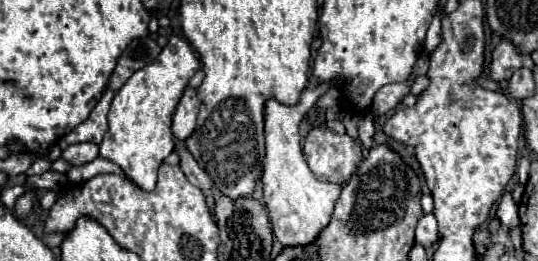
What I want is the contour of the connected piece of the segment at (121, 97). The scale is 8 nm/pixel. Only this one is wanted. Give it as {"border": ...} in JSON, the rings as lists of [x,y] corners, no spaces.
{"border":[[[173,35],[163,47],[159,57],[135,71],[131,79],[115,93],[107,121],[109,129],[103,137],[99,155],[117,163],[123,173],[143,191],[153,191],[157,181],[157,169],[163,159],[173,151],[175,139],[171,133],[171,117],[183,95],[193,73],[199,69],[199,59],[195,57],[187,39]]]}

